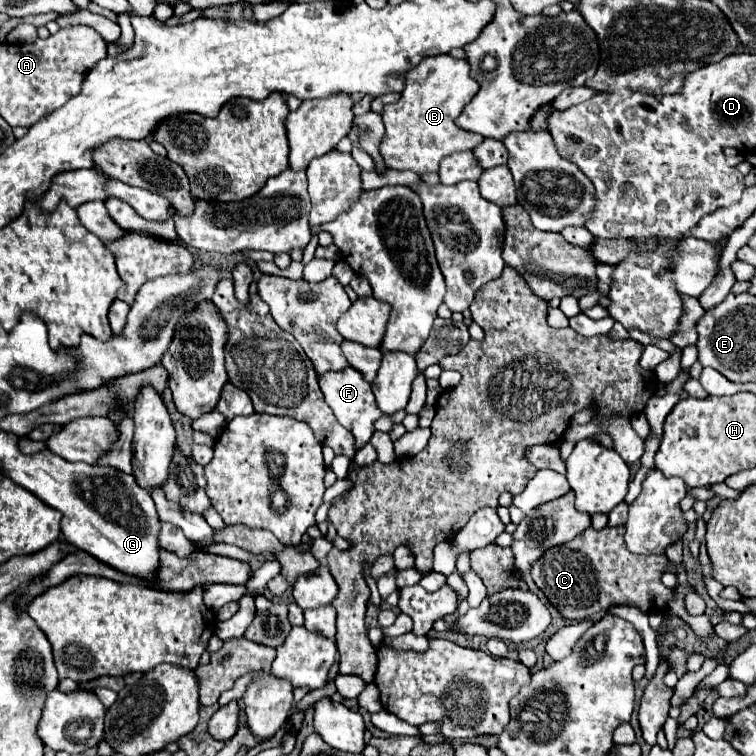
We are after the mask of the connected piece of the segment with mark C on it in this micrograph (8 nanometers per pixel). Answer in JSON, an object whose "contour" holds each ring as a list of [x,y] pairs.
{"contour":[[[589,526],[583,534],[563,546],[553,546],[535,562],[531,576],[563,618],[585,620],[611,606],[633,606],[645,614],[667,612],[667,606],[675,596],[673,588],[667,588],[661,582],[669,558],[665,554],[633,554],[627,550],[623,536],[625,526],[607,526],[603,530]]]}

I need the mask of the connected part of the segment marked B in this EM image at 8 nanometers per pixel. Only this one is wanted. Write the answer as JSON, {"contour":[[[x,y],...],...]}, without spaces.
{"contour":[[[449,54],[423,58],[423,62],[407,74],[407,86],[401,94],[401,100],[387,104],[383,110],[385,136],[381,140],[379,152],[385,166],[427,174],[437,172],[439,162],[445,156],[465,148],[475,148],[483,136],[461,130],[455,126],[455,118],[477,94],[477,90],[479,84],[469,76],[469,64],[465,60],[455,60]]]}

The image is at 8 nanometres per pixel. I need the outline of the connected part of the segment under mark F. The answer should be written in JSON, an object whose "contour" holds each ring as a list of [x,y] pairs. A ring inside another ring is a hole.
{"contour":[[[349,366],[347,370],[337,370],[337,372],[331,370],[331,374],[323,374],[323,378],[319,378],[319,386],[321,386],[323,396],[325,396],[327,404],[331,406],[335,418],[347,430],[353,432],[355,442],[357,442],[357,448],[365,446],[369,442],[371,434],[375,432],[373,422],[383,416],[383,412],[379,410],[379,406],[375,406],[375,398],[373,398],[373,392],[371,392],[371,384],[363,378],[363,374],[359,370],[355,370],[353,366]]]}

